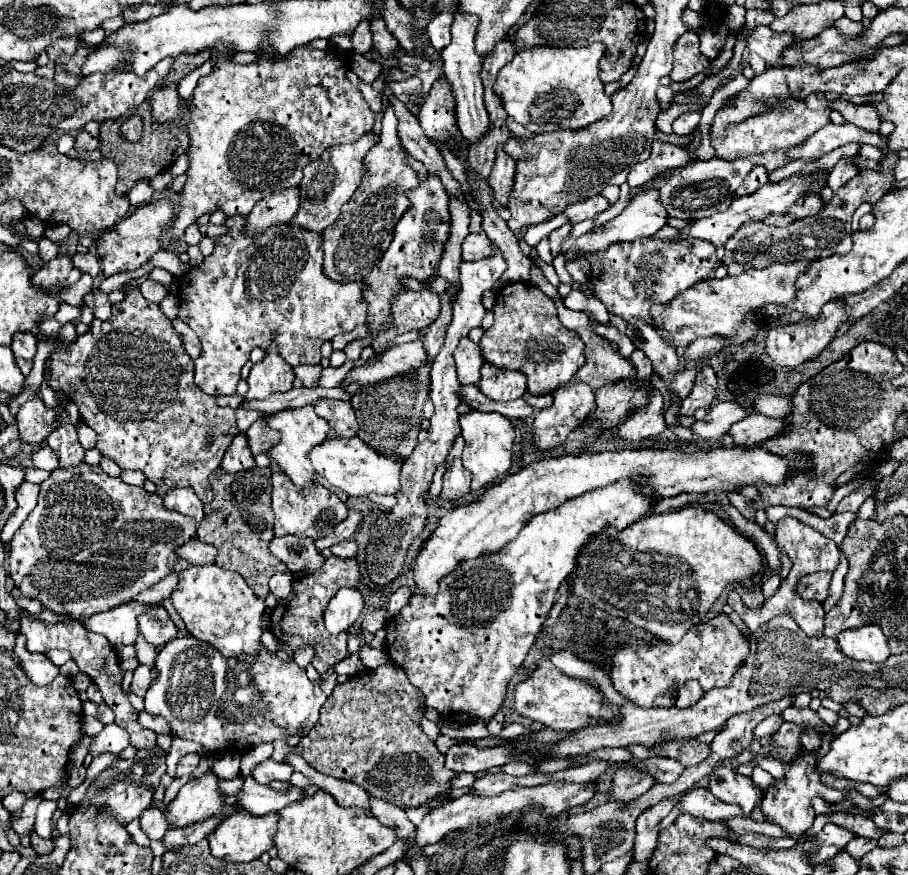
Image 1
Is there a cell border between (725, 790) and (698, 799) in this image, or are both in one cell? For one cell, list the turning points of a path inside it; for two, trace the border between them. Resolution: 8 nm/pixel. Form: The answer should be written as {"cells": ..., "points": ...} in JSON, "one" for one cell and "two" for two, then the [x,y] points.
{"cells":"two","points":[[707,789],[709,791],[709,794],[713,795],[713,798],[720,799],[720,801],[724,803],[739,805],[746,815],[750,814]]}

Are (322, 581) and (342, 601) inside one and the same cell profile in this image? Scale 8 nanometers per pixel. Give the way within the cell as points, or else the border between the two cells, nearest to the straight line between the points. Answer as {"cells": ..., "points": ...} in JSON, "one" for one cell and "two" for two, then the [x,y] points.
{"cells":"two","points":[[349,632],[342,632],[338,635],[328,633],[323,620],[323,614],[330,599],[336,595],[338,589],[344,587],[357,588]]}

